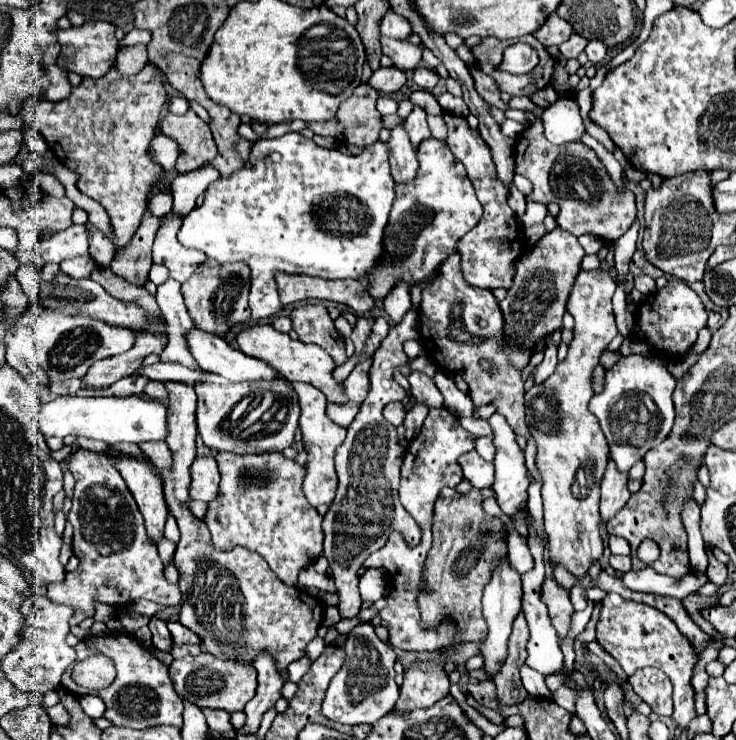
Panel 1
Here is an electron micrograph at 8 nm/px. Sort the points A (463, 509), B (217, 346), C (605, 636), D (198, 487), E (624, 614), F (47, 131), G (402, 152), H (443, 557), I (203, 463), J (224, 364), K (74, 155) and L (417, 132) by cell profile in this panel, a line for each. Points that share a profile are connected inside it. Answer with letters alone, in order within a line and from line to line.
A H
B J
C E
D I
F K
G
L

